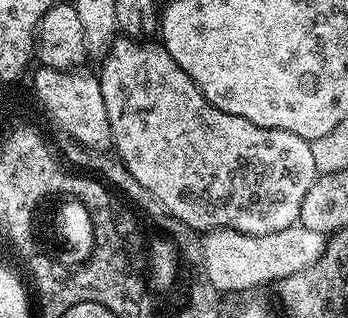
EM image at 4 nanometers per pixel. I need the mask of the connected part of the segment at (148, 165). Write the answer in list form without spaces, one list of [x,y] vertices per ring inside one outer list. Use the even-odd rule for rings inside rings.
[[[126,39],[122,43],[106,50],[102,70],[97,70],[96,76],[104,107],[108,107],[108,123],[112,123],[113,152],[132,173],[132,179],[148,187],[176,219],[195,231],[229,227],[241,233],[271,233],[295,224],[300,203],[319,174],[310,142],[292,135],[292,131],[256,127],[240,115],[220,111],[204,99],[198,85],[188,79],[160,43],[150,39]]]

